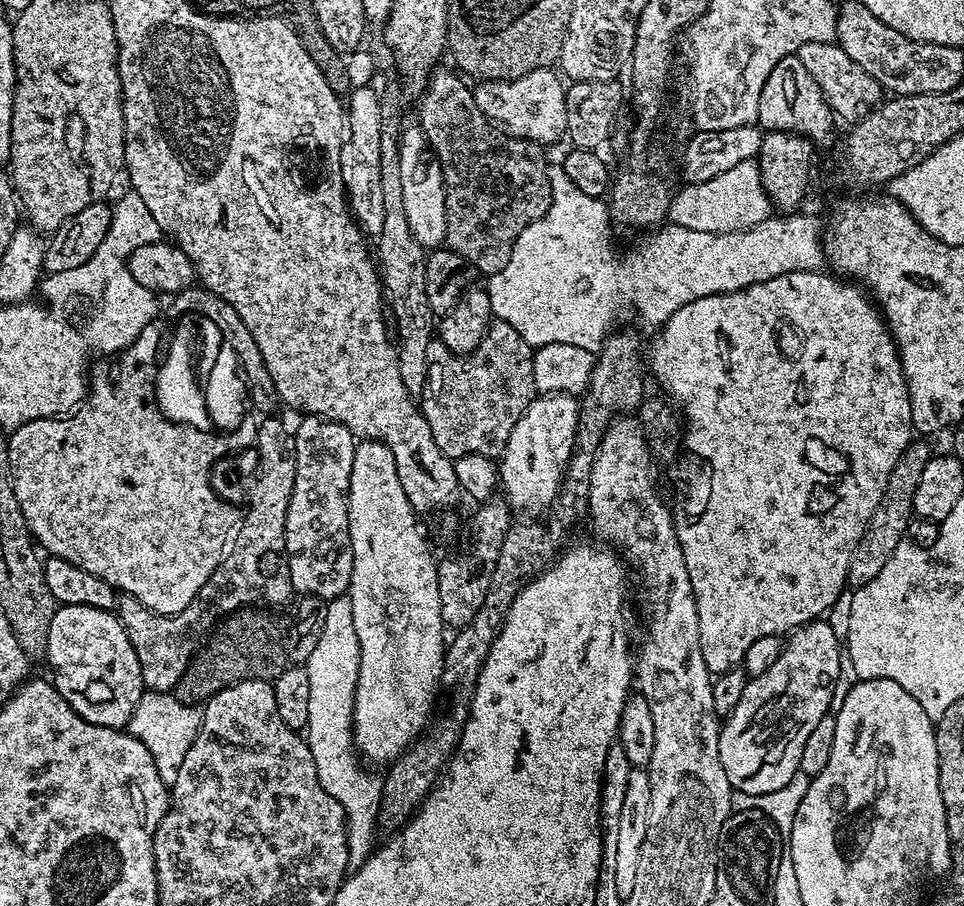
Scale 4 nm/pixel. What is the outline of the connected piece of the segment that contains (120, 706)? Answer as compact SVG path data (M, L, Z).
M69 604L57 607L54 622L50 622L46 664L52 667L51 683L58 690L58 694L66 698L68 705L82 719L98 726L123 729L130 722L140 697L146 691L138 655L115 611L107 612L94 606L70 606Z

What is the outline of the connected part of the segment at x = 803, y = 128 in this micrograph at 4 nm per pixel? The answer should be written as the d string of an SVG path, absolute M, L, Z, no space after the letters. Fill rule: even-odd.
M799 55L784 56L774 70L770 70L770 78L766 78L764 89L758 102L758 124L761 129L800 133L813 142L819 142L832 128L833 109L828 106L828 99L821 95L820 87L810 74L806 74L806 66L802 66Z

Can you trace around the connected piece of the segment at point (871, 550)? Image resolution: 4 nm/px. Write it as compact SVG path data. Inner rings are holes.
M913 442L898 458L894 470L886 478L886 490L882 494L880 507L874 510L870 522L866 526L864 536L854 546L854 554L850 558L850 570L848 571L848 584L859 586L870 582L886 562L890 562L890 554L908 535L908 524L911 523L914 513L914 492L918 487L918 480L922 476L923 467L930 457L930 451L924 444Z

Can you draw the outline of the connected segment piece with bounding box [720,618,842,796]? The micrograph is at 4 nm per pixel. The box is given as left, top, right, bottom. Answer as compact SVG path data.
M817 618L791 633L781 647L778 662L774 662L766 674L749 679L746 690L742 690L742 702L738 702L738 706L734 706L734 710L723 721L720 729L720 760L724 764L726 778L736 792L751 796L770 794L774 790L782 790L782 786L786 786L786 782L790 782L790 778L800 771L802 745L814 726L818 726L818 722L829 715L833 707L832 695L836 692L836 679L840 676L842 640L836 637L835 630L826 621Z

